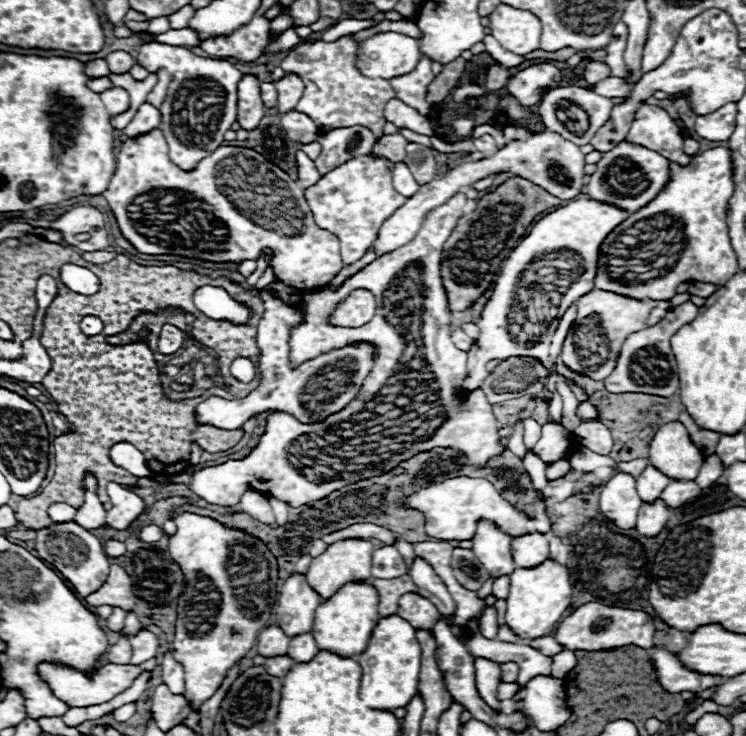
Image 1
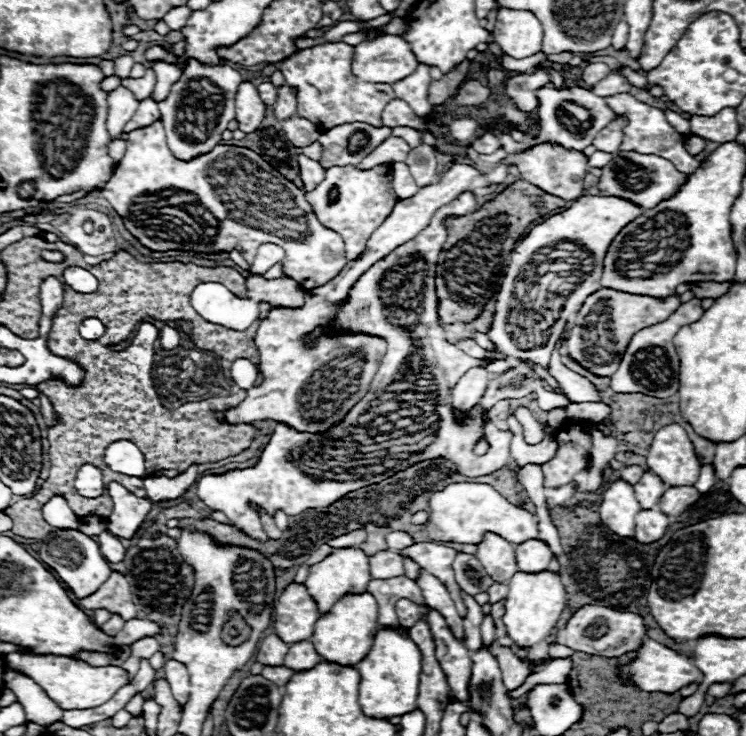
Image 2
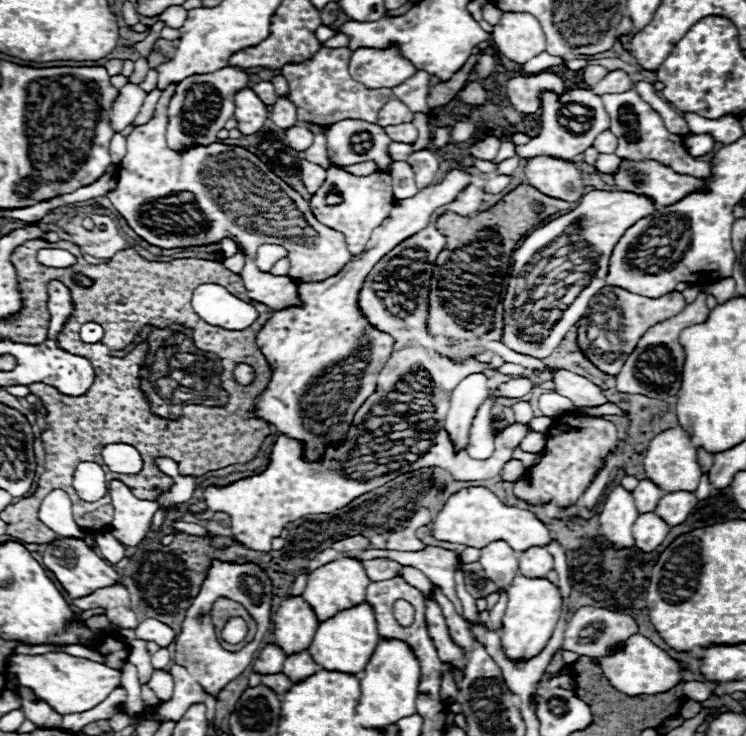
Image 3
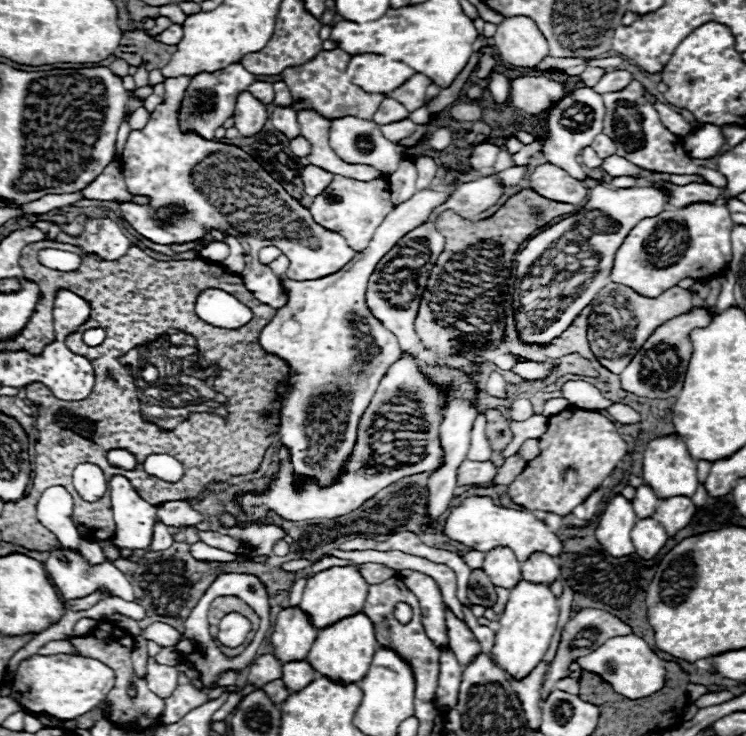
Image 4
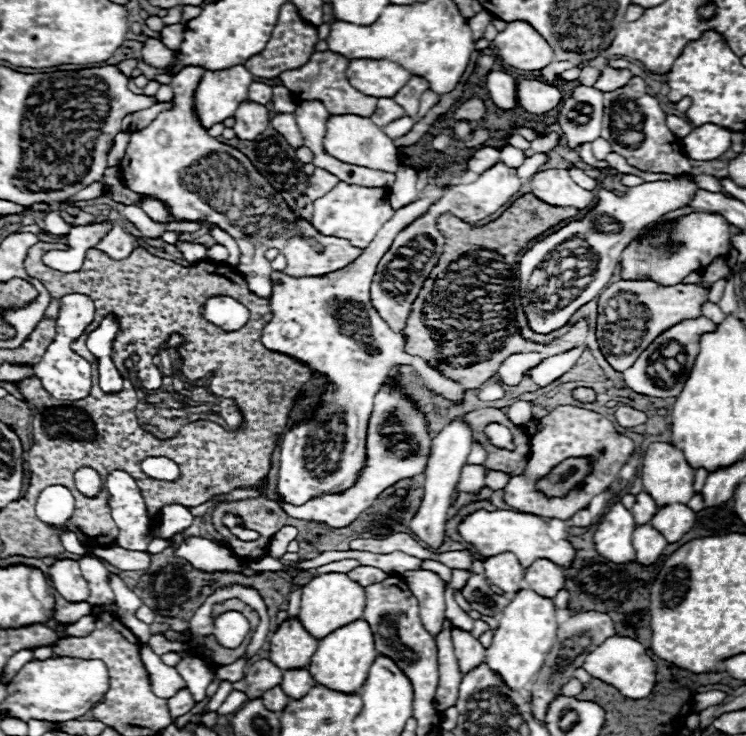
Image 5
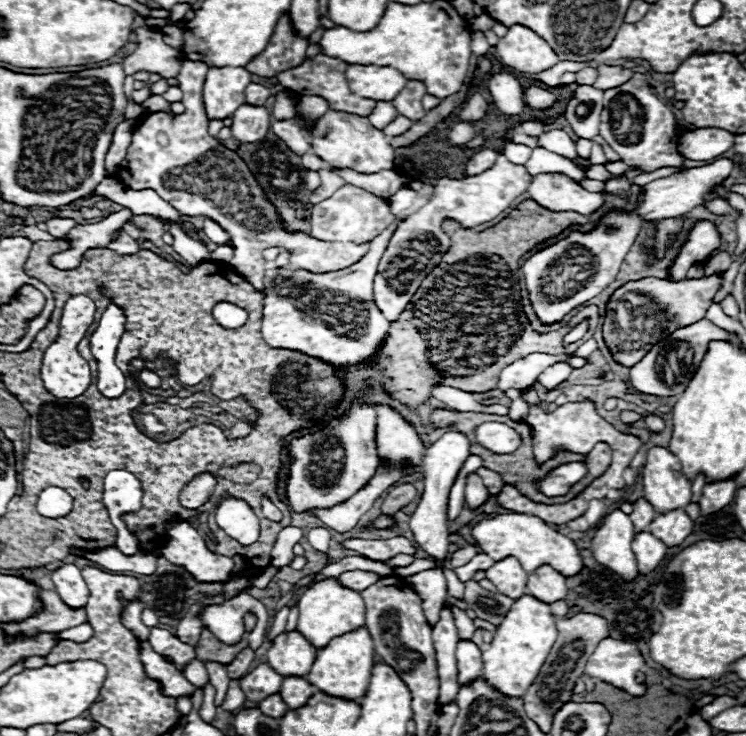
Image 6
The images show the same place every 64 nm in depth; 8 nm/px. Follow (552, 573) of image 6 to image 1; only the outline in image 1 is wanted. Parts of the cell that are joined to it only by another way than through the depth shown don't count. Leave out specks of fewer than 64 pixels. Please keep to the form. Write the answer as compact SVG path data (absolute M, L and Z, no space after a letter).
M530 532L526 536L512 538L512 560L516 566L532 568L548 558L548 538L540 532Z

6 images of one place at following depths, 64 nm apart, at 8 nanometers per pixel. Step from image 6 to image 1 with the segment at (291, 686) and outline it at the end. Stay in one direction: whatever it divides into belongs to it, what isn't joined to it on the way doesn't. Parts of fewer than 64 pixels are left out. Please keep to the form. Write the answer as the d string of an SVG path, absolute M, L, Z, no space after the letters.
M306 632L302 636L292 636L290 640L290 648L288 654L294 662L308 662L318 654L318 646L316 640L312 636L312 632Z

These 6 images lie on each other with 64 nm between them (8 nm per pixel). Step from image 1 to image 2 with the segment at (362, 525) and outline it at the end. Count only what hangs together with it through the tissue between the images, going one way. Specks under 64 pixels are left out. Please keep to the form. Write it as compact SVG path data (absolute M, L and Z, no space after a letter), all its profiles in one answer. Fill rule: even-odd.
M362 528L326 540L326 544L332 546L332 548L338 548L338 546L360 546L360 544L364 544L364 542L366 542L366 530L362 530ZM390 532L388 536L390 536L390 538L388 538L388 546L394 551L404 550L404 548L408 548L408 546L414 544L414 542L410 540L410 536L404 534L404 532Z

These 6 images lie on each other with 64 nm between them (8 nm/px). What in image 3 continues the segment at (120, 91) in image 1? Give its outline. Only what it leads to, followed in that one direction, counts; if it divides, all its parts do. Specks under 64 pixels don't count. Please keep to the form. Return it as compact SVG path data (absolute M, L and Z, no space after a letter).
M126 84L118 90L118 98L114 100L112 114L110 114L114 132L122 132L134 120L144 98L146 98L146 92L142 92L134 84Z

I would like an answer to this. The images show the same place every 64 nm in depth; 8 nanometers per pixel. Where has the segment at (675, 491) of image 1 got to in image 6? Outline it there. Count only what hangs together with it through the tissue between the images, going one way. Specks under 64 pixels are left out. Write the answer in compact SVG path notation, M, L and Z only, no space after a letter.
M676 508L670 510L666 514L658 514L652 522L650 522L650 532L660 538L664 544L670 546L678 546L682 544L682 540L692 532L694 522L690 520L690 516L686 514L684 508Z

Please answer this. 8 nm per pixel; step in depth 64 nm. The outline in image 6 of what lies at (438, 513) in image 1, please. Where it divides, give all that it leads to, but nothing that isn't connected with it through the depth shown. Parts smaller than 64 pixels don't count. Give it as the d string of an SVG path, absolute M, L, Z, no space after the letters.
M504 512L504 514L496 514L492 518L482 518L482 520L474 522L470 526L470 532L484 554L492 556L494 560L502 560L506 556L516 556L526 572L534 572L540 564L550 564L564 576L572 576L582 570L582 558L578 554L574 540L570 540L566 536L556 538L554 530L538 516Z

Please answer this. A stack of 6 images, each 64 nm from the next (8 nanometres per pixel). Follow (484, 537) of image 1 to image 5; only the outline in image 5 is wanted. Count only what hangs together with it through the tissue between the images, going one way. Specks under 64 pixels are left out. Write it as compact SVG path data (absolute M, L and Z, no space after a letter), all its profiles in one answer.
M502 552L498 556L490 556L484 562L486 578L502 588L504 592L516 592L524 586L524 566L518 562L518 558L512 552Z

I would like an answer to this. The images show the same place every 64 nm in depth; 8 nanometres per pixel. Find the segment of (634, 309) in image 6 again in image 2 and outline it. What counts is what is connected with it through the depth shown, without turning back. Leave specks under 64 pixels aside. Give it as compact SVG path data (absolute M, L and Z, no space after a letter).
M600 288L584 300L582 308L576 314L574 328L570 330L568 338L568 356L596 376L612 376L620 366L620 358L630 342L630 336L646 326L654 326L666 320L674 310L678 310L678 306L678 296L650 298Z

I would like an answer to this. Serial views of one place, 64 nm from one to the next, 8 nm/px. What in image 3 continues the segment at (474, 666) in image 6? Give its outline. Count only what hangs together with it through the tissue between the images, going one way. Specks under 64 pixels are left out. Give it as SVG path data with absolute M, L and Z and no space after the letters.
M434 586L434 600L442 608L442 614L446 618L446 624L450 628L450 636L454 638L454 642L460 644L466 652L470 652L472 648L476 648L478 642L472 638L472 632L470 632L466 620L460 614L456 614L454 604L444 596L442 590L438 590L438 586Z

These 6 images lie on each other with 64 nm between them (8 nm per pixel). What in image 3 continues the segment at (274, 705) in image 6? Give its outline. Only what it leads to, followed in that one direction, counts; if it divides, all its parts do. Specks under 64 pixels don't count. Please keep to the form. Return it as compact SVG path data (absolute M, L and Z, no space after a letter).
M278 672L278 674L274 674L274 676L260 676L258 680L260 680L262 684L266 684L266 686L274 688L276 694L284 694L284 692L292 686L292 680L290 680L288 676L284 676L284 672Z

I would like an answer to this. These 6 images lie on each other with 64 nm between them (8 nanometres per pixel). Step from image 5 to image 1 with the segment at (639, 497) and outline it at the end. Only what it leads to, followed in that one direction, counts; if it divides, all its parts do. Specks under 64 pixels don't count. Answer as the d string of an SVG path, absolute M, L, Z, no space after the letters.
M648 464L648 466L642 470L642 474L638 476L638 480L636 480L638 496L640 496L644 502L654 502L656 498L660 498L662 488L666 488L668 482L670 482L668 476L664 476L658 468L654 468L652 464Z

